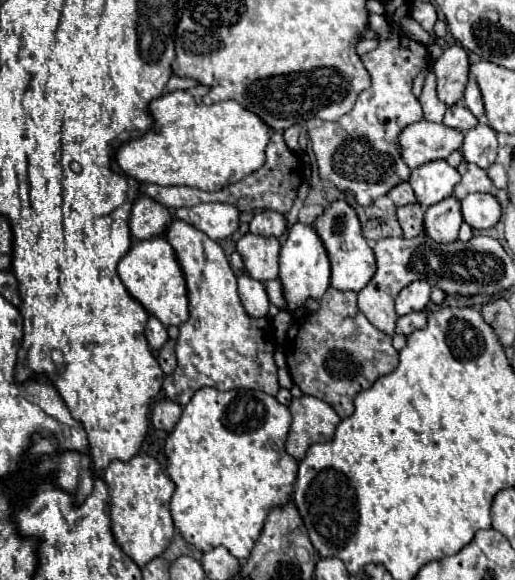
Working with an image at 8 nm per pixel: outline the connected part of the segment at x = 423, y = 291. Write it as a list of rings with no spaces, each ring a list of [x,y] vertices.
[[[416,280],[396,296],[396,312],[400,316],[418,312],[418,310],[424,310],[428,302],[430,302],[430,284],[424,280]]]

